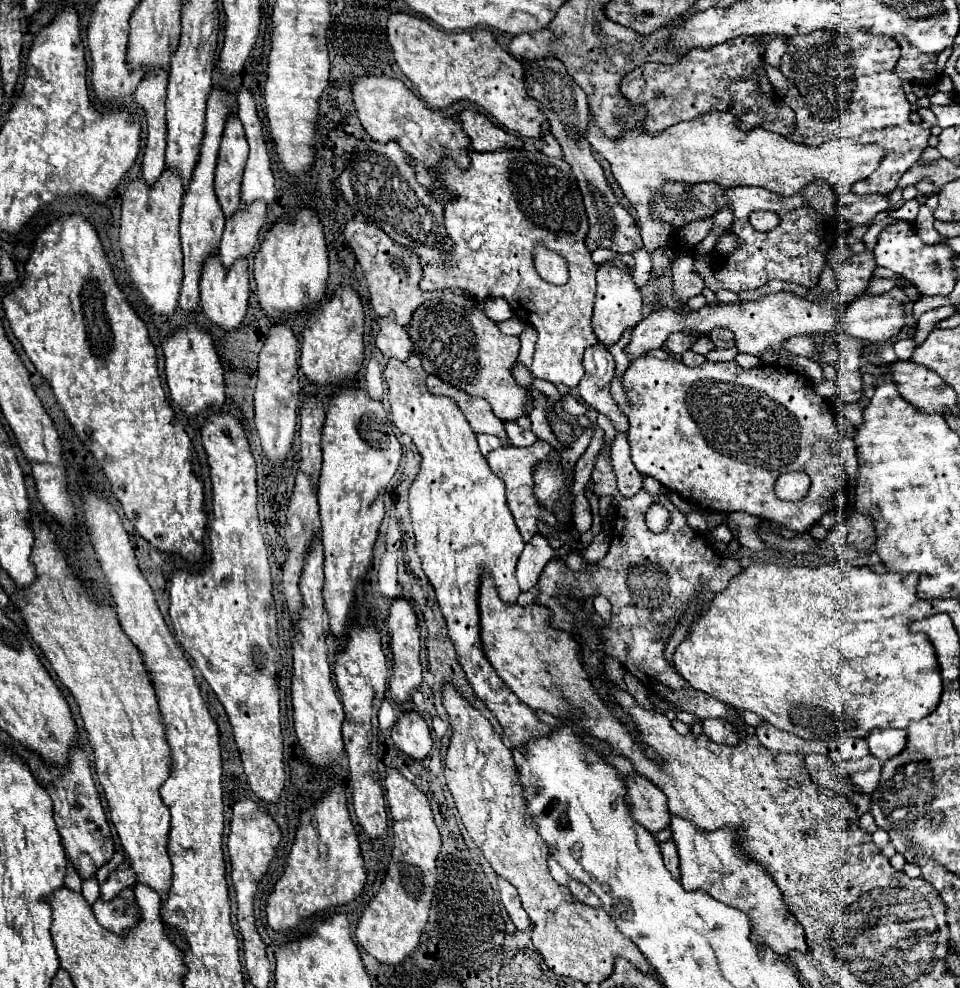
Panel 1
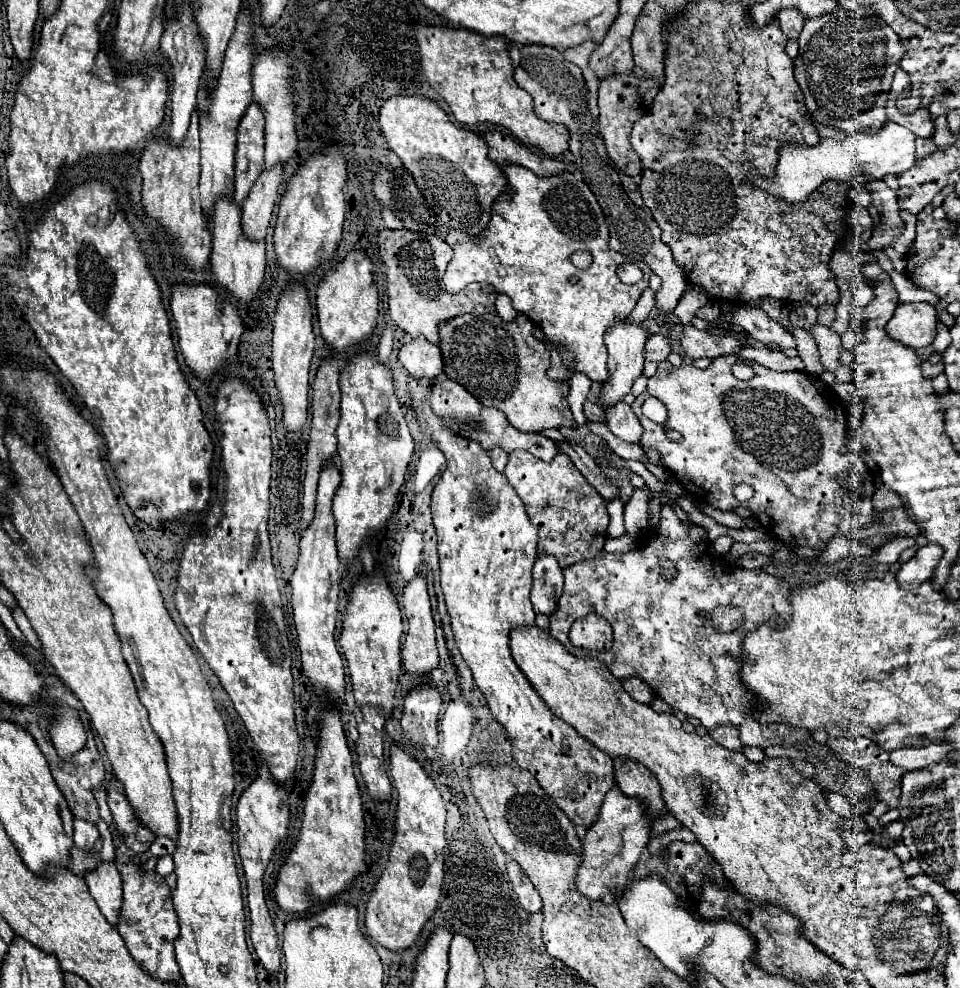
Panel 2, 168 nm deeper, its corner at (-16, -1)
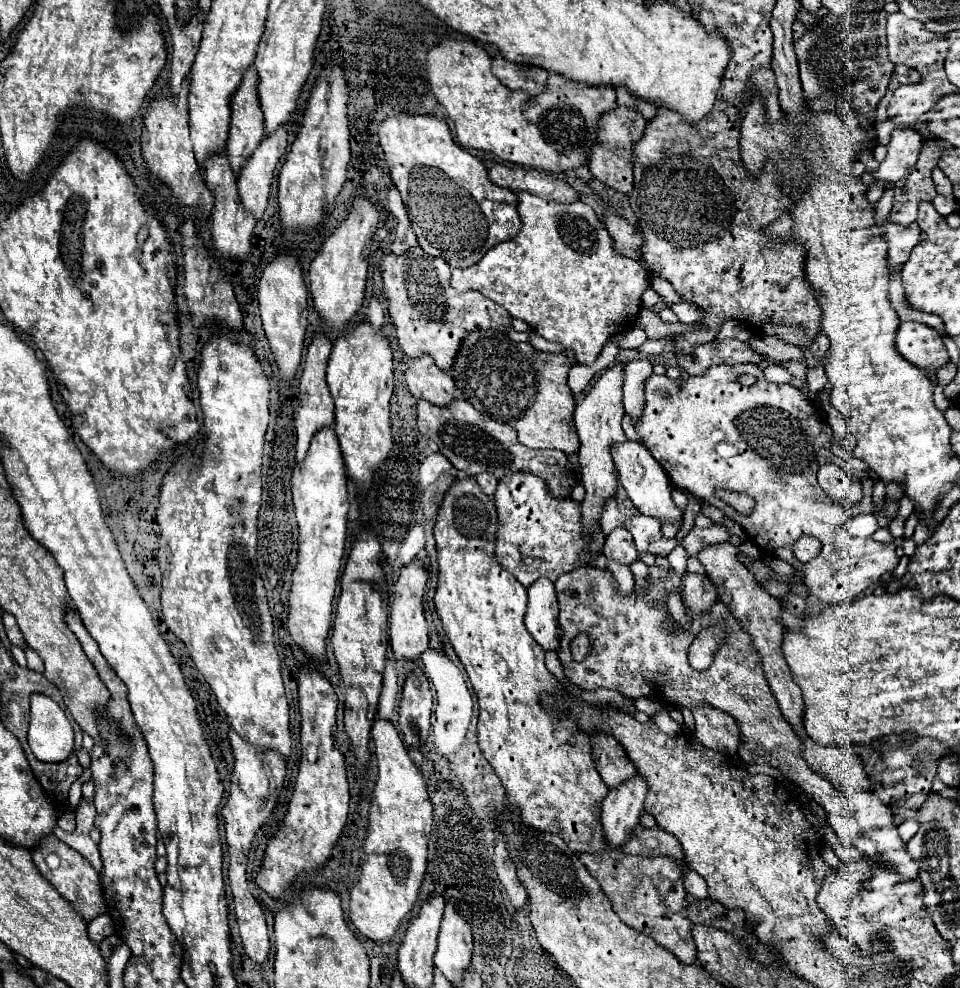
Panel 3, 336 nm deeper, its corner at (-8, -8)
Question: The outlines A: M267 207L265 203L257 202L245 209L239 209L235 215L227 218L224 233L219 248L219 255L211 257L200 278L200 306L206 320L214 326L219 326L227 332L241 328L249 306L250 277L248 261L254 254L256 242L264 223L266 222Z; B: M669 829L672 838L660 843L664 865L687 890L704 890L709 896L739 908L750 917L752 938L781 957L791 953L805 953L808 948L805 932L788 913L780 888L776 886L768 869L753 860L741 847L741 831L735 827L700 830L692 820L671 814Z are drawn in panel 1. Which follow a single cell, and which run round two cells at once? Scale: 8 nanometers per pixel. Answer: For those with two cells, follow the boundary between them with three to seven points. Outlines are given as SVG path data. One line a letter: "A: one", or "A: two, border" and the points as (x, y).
A: two, border (219, 255), (220, 262), (226, 268), (229, 268), (240, 259), (245, 259)
B: two, border (671, 838), (678, 856), (679, 878)

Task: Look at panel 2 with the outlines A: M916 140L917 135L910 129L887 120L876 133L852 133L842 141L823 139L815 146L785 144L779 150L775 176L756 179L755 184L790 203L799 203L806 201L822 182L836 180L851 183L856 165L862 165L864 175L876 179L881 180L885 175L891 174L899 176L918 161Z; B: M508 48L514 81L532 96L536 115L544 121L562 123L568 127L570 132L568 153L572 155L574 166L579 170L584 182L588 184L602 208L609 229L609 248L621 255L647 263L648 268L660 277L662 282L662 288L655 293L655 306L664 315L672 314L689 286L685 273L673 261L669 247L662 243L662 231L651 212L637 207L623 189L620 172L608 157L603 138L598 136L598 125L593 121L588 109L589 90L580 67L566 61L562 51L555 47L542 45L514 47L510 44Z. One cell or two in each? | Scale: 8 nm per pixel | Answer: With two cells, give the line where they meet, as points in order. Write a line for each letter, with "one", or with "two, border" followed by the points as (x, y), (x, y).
A: one
B: one

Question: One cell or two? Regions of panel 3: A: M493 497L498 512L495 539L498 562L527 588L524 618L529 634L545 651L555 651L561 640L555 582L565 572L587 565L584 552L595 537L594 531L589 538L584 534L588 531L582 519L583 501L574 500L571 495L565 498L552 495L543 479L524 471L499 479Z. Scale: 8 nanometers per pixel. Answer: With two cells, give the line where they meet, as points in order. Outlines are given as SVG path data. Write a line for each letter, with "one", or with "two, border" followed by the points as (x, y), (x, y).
A: two, border (554, 583), (550, 579), (540, 576), (528, 588)

